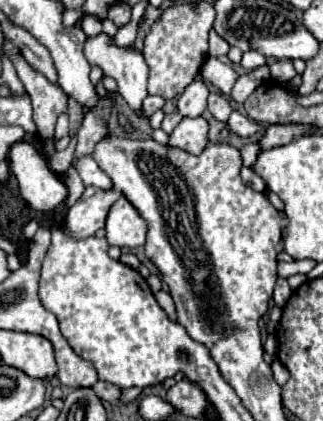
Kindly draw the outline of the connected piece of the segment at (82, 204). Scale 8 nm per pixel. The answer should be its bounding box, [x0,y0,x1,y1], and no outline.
[65,187,121,239]

